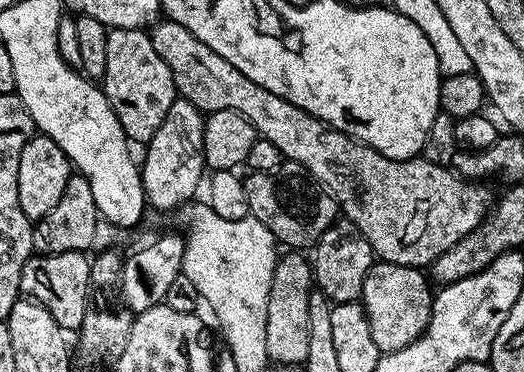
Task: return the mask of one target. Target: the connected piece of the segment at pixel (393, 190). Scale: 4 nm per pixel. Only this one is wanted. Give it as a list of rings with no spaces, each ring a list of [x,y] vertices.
[[[167,19],[157,20],[151,26],[150,36],[154,43],[154,51],[158,51],[162,63],[170,67],[174,87],[183,100],[189,101],[205,115],[214,111],[238,111],[246,119],[250,119],[257,134],[263,140],[274,143],[278,151],[282,151],[285,162],[302,166],[317,185],[331,193],[339,212],[350,223],[354,223],[358,231],[362,231],[366,243],[370,243],[373,254],[379,260],[399,265],[431,266],[432,261],[438,259],[438,255],[450,251],[454,243],[466,239],[466,235],[477,229],[488,216],[494,196],[492,197],[491,191],[484,186],[487,184],[473,183],[447,165],[428,162],[423,155],[405,161],[386,159],[386,155],[354,140],[350,135],[337,129],[329,129],[323,121],[302,111],[302,107],[294,107],[294,103],[274,95],[274,91],[258,87],[254,79],[246,79],[246,75],[242,75],[242,71],[238,71],[234,63],[210,51],[210,47],[206,47],[206,43],[190,35],[190,31],[182,27],[182,23],[174,23]]]

